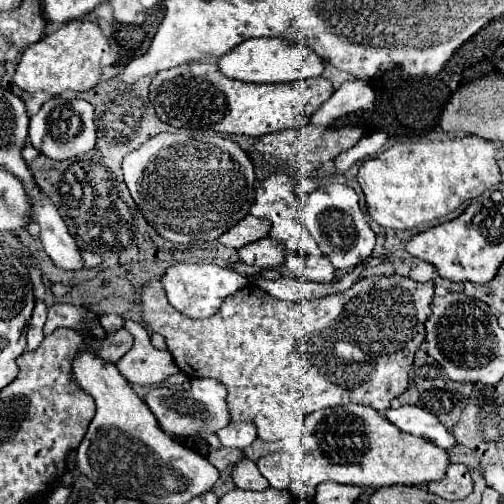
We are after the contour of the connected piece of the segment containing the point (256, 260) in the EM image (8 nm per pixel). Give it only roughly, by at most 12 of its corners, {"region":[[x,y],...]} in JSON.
{"region":[[272,237],[238,249],[246,265],[274,269],[284,263],[282,243]]}

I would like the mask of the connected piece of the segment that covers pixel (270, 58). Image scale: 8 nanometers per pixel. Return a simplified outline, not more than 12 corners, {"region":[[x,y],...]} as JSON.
{"region":[[248,39],[218,61],[244,83],[318,77],[324,61],[302,43]]}

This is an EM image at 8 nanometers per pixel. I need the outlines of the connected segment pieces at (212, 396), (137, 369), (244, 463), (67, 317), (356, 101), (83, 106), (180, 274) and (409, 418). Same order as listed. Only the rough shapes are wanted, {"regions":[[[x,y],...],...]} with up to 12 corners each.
{"regions":[[[192,379],[190,391],[154,387],[144,397],[172,437],[230,423],[226,387]],[[124,321],[136,337],[116,367],[130,383],[158,385],[180,371],[156,349],[140,323]],[[250,457],[234,465],[236,487],[264,491],[268,481]],[[56,303],[48,309],[44,335],[58,327],[104,337],[96,315],[86,307]],[[366,81],[342,83],[312,115],[314,125],[332,125],[352,111],[374,107]],[[46,101],[30,141],[54,161],[96,145],[88,101]],[[174,265],[162,275],[170,305],[214,315],[248,283],[232,269]],[[422,407],[388,409],[386,419],[410,435],[452,449],[456,439]]]}

